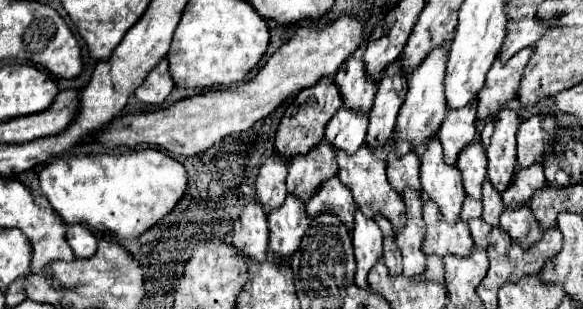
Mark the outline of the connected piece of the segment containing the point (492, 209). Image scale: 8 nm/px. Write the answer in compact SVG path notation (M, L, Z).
M486 179L484 185L482 185L482 203L484 203L484 213L482 217L494 227L498 225L498 217L500 217L500 211L504 209L504 203L500 199L500 191Z

